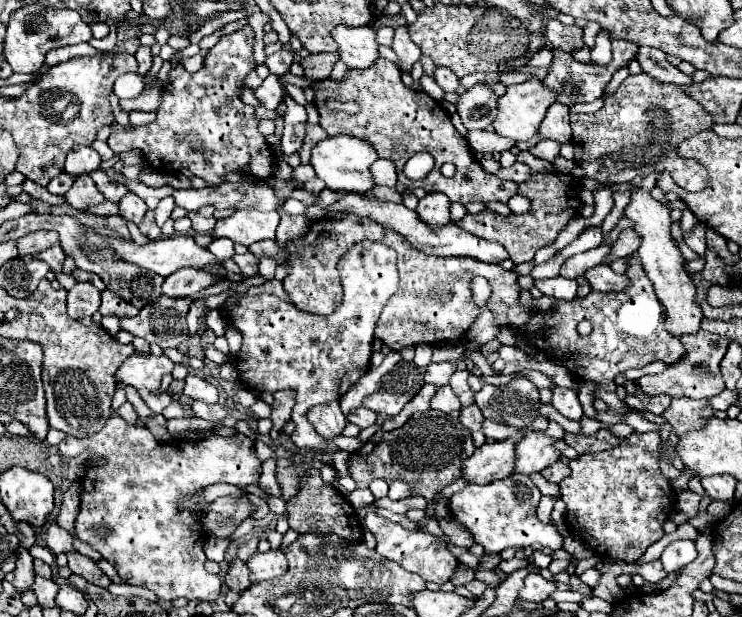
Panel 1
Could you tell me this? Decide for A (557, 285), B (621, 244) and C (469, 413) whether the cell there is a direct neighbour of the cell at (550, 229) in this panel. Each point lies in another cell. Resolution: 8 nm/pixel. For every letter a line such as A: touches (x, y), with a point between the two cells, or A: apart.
A: apart
B: apart
C: apart

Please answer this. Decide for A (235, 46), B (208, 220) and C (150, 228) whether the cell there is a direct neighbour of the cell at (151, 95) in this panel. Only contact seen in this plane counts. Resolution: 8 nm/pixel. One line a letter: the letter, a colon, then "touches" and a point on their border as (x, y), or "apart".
A: touches (160, 100)
B: apart
C: apart

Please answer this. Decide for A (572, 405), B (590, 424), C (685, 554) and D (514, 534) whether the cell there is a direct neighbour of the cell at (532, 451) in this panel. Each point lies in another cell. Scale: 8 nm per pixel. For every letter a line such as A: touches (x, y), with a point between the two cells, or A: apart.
A: apart
B: apart
C: apart
D: touches (522, 473)

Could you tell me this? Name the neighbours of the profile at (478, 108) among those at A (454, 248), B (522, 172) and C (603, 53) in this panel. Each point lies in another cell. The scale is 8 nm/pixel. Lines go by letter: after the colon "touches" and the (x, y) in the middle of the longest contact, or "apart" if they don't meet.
A: apart
B: apart
C: apart

